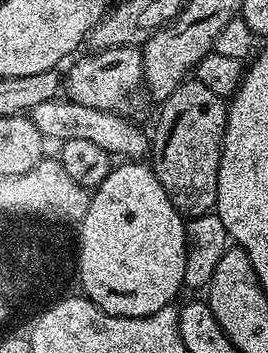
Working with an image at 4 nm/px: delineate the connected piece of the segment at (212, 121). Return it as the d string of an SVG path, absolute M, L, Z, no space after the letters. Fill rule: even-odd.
M194 78L186 79L160 105L155 134L153 130L151 136L151 167L165 188L169 200L173 201L173 206L185 218L196 218L198 215L210 213L215 207L228 109L223 98L214 95L205 84Z

